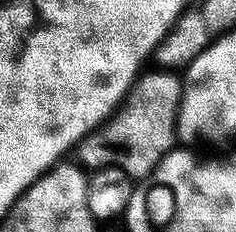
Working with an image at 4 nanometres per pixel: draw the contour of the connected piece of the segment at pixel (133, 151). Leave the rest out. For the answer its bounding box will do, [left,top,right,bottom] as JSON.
[75,72,182,180]

